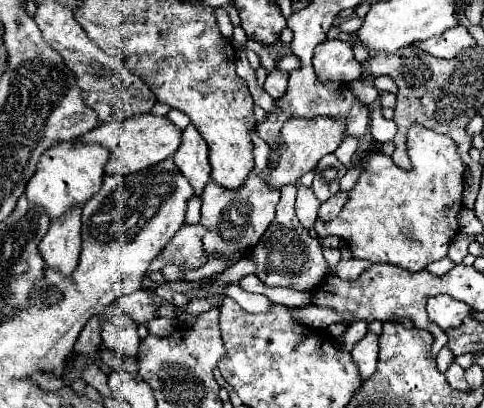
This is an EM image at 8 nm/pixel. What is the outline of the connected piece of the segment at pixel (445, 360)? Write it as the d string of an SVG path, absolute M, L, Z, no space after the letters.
M446 346L443 347L436 358L437 368L439 371L445 373L454 361L454 358L455 356L453 353Z

